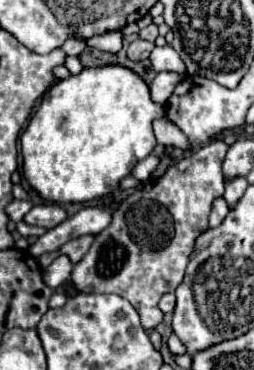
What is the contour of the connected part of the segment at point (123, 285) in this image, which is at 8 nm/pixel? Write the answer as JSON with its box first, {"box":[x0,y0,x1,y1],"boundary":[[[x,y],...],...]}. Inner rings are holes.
{"box":[71,141,227,331],"boundary":[[[215,141],[207,143],[195,151],[189,151],[181,161],[171,165],[161,181],[151,191],[135,191],[129,195],[113,215],[109,227],[105,227],[93,241],[85,257],[73,267],[71,281],[81,293],[117,293],[125,297],[139,313],[143,329],[151,331],[163,321],[159,309],[159,299],[165,293],[173,293],[183,279],[189,253],[193,251],[193,241],[201,231],[209,227],[209,211],[213,199],[223,195],[223,171],[221,163],[225,159],[227,143]]]}

